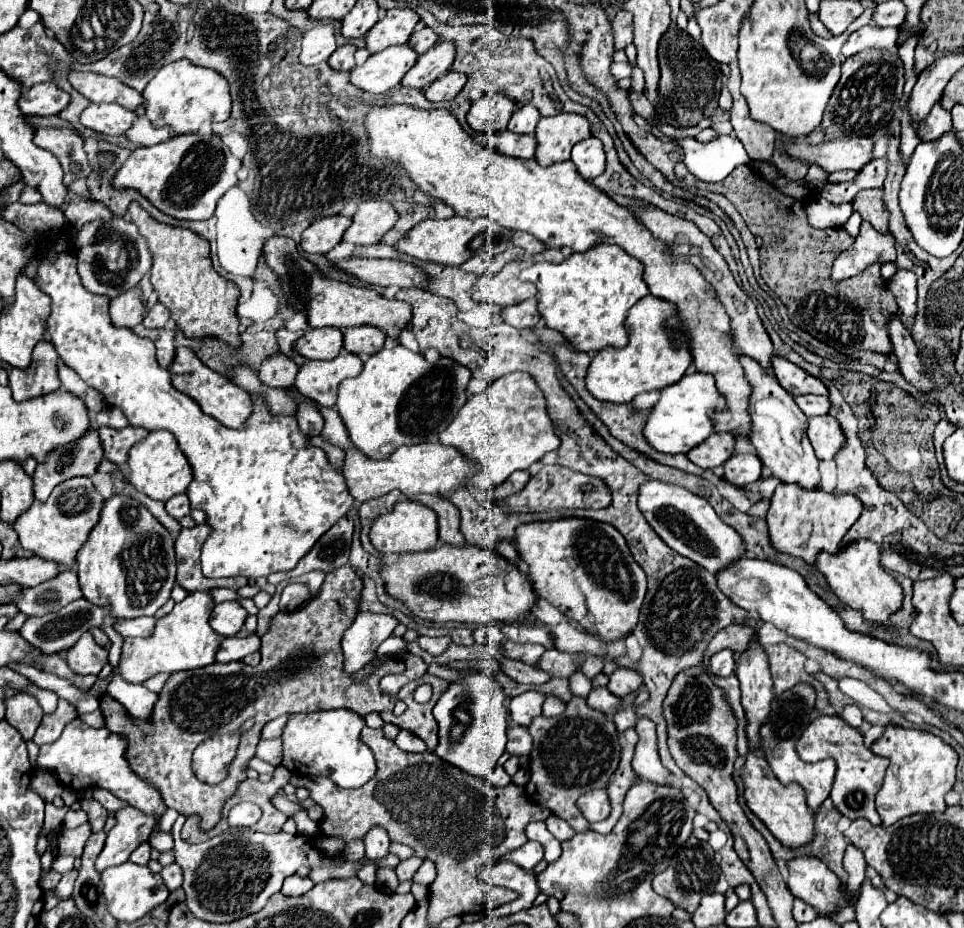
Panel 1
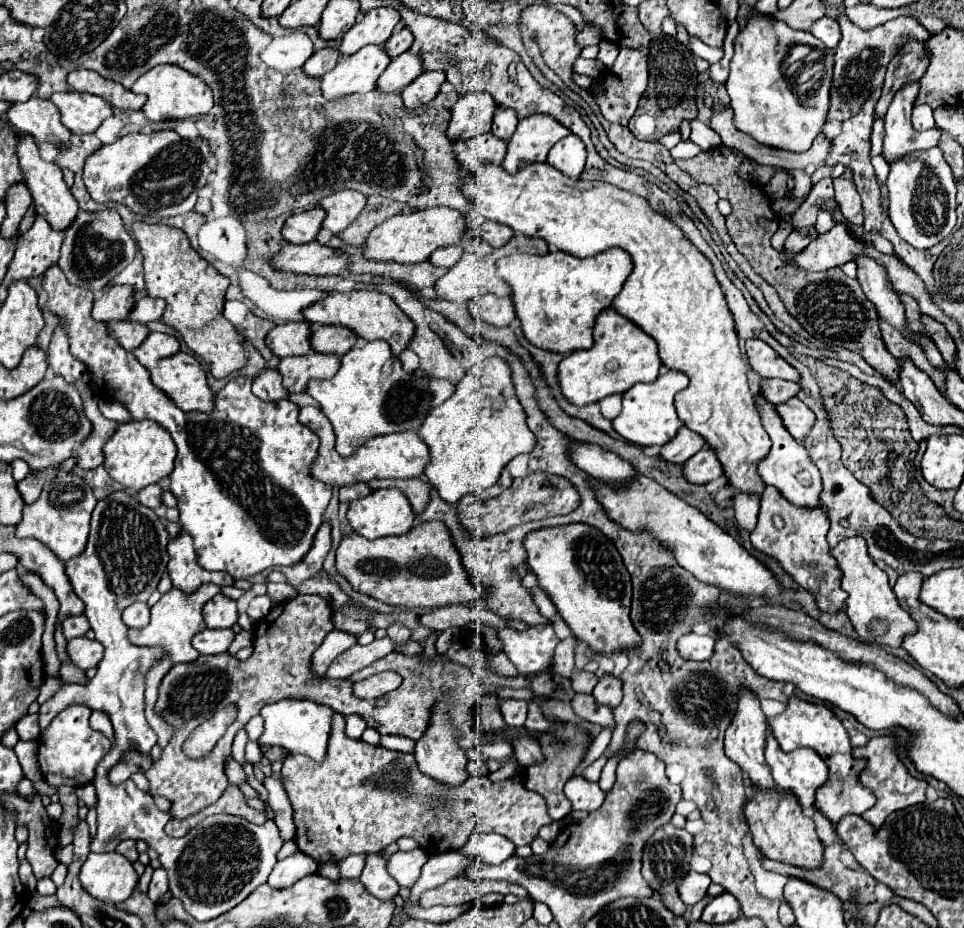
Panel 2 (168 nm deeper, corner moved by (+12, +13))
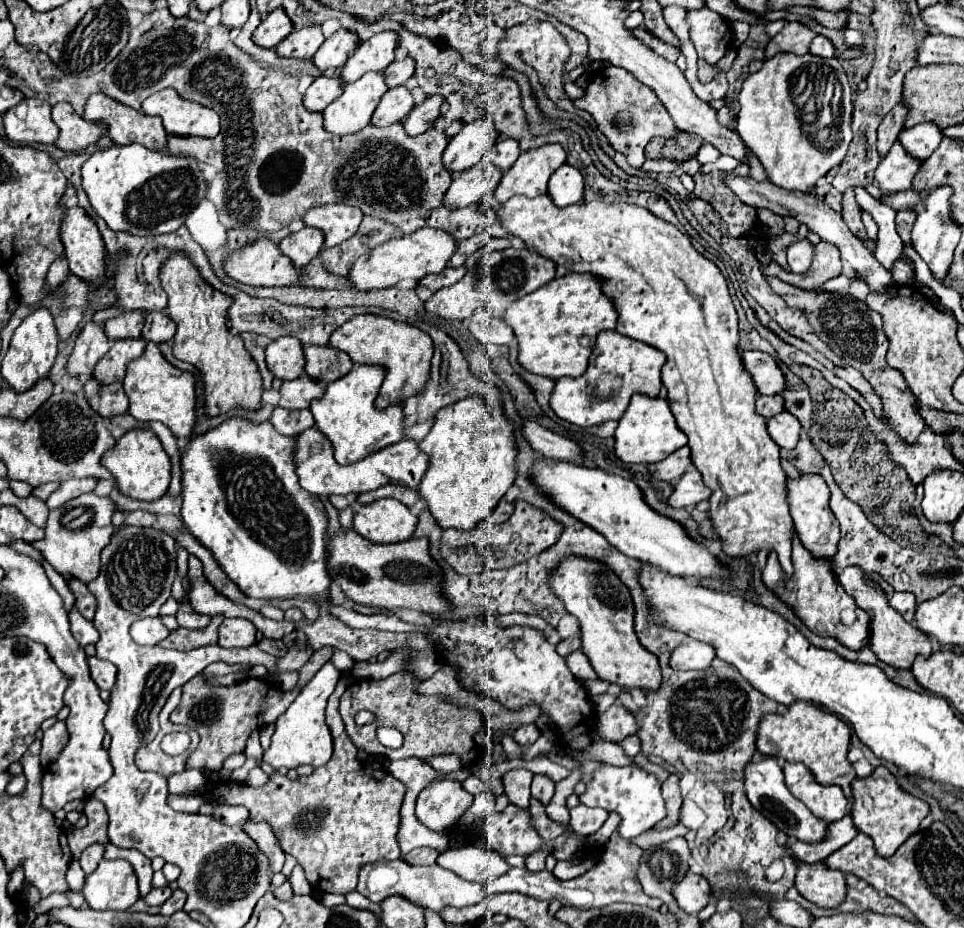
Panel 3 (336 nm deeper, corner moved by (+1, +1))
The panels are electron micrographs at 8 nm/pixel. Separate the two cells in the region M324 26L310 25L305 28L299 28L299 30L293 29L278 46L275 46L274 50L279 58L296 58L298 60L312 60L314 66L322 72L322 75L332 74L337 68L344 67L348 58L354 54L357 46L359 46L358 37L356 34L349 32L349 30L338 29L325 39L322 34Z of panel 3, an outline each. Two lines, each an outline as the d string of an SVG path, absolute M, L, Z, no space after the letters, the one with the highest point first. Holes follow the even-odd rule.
M310 25L299 30L293 29L274 50L279 58L310 60L324 43L324 26Z
M340 28L328 39L324 39L324 43L311 60L322 75L329 75L337 68L344 67L357 46L359 46L357 35Z

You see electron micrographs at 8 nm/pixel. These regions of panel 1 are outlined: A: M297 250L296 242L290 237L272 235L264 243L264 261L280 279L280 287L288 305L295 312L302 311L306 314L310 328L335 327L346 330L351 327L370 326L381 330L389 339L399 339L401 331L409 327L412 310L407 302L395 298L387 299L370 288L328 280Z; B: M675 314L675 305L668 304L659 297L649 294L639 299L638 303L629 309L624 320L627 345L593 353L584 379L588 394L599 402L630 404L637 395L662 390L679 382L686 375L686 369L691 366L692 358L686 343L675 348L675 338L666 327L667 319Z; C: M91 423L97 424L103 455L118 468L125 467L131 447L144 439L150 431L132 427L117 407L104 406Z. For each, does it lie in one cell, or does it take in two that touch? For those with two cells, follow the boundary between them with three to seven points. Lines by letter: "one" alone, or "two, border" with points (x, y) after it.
A: one
B: one
C: two, border (129, 425), (118, 429), (108, 425), (99, 426)

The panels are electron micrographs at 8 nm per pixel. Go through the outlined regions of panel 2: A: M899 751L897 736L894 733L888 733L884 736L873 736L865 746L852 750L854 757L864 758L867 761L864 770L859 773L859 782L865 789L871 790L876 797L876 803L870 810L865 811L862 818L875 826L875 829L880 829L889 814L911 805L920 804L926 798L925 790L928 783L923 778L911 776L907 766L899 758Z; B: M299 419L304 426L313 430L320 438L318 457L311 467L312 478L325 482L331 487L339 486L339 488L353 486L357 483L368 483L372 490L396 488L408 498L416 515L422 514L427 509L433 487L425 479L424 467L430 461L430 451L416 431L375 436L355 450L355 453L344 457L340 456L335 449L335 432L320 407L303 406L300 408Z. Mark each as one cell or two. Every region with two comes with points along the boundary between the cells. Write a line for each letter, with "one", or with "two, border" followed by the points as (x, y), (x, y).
A: one
B: two, border (424, 478), (375, 478), (367, 482)

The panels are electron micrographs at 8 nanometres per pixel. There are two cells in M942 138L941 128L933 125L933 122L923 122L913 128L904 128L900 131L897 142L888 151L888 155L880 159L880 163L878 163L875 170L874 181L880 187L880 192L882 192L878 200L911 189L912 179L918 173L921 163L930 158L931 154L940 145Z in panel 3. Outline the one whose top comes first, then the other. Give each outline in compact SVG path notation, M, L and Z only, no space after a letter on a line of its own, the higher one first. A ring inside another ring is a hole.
M923 122L900 131L897 142L912 158L924 163L938 148L942 138L941 128L933 125L933 122Z
M900 142L894 143L875 170L874 181L882 192L878 200L911 189L912 179L920 166L919 160L906 153Z

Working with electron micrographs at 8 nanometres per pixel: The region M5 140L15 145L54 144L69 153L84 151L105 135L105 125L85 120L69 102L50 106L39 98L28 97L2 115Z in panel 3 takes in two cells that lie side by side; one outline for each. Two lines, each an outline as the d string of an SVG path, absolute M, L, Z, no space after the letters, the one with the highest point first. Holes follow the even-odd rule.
M28 97L2 115L5 140L15 145L50 144L59 129L52 121L52 106L39 98Z
M69 102L52 106L51 117L59 129L58 138L53 144L60 150L69 153L84 151L105 135L105 125L85 120Z

